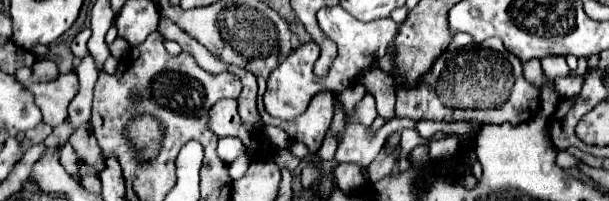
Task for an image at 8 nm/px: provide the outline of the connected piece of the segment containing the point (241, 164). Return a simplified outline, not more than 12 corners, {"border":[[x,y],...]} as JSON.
{"border":[[246,154],[230,164],[232,178],[242,178],[250,166]]}

